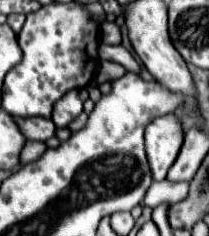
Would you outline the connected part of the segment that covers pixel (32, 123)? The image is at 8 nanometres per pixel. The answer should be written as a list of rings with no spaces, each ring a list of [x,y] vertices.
[[[32,117],[32,119],[16,119],[24,137],[30,141],[46,141],[56,135],[56,127],[50,119]]]

